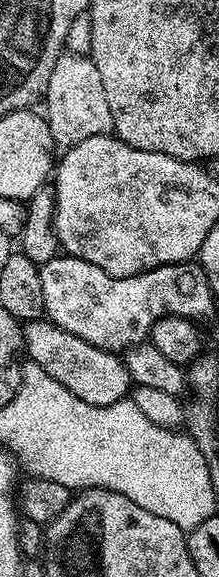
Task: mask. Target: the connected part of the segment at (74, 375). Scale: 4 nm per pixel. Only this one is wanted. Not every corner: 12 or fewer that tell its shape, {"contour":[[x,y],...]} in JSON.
{"contour":[[27,320],[27,358],[86,405],[114,405],[134,384],[119,354]]}

